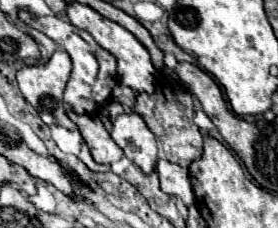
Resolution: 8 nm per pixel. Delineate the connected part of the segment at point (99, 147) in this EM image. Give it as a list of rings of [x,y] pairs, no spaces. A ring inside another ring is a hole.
[[[67,107],[67,115],[77,125],[83,141],[91,149],[91,155],[97,163],[111,165],[123,157],[121,147],[111,139],[109,131],[105,129],[105,125],[97,115],[77,115],[69,107]]]

